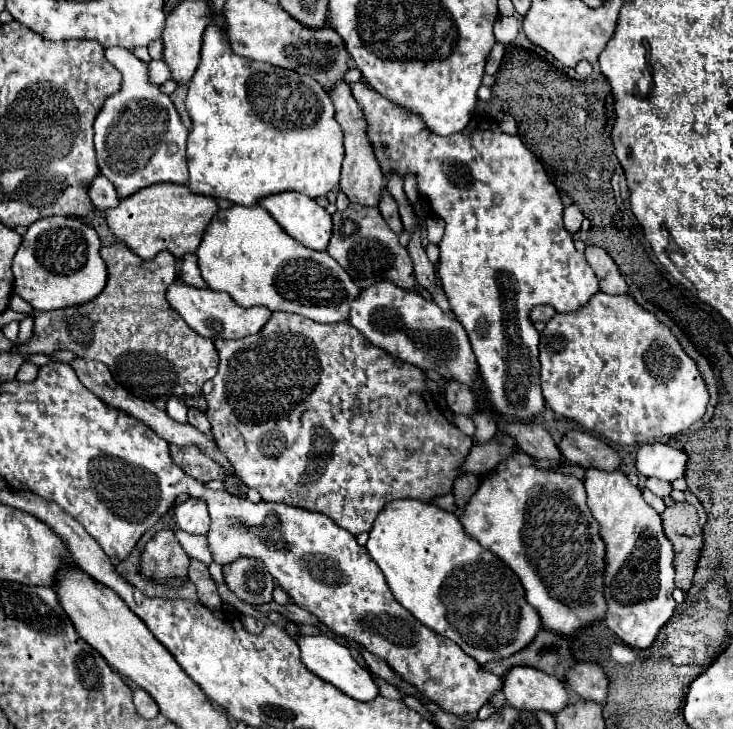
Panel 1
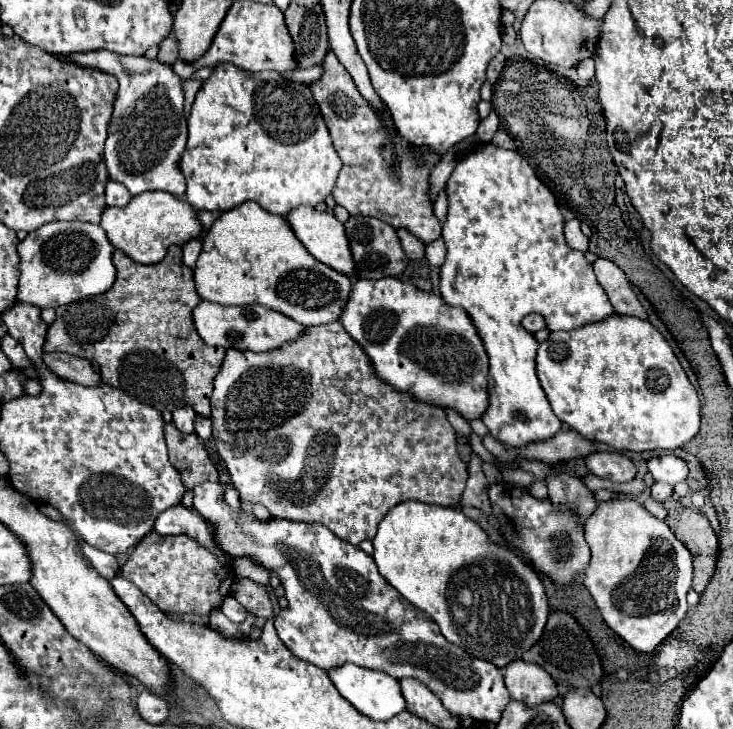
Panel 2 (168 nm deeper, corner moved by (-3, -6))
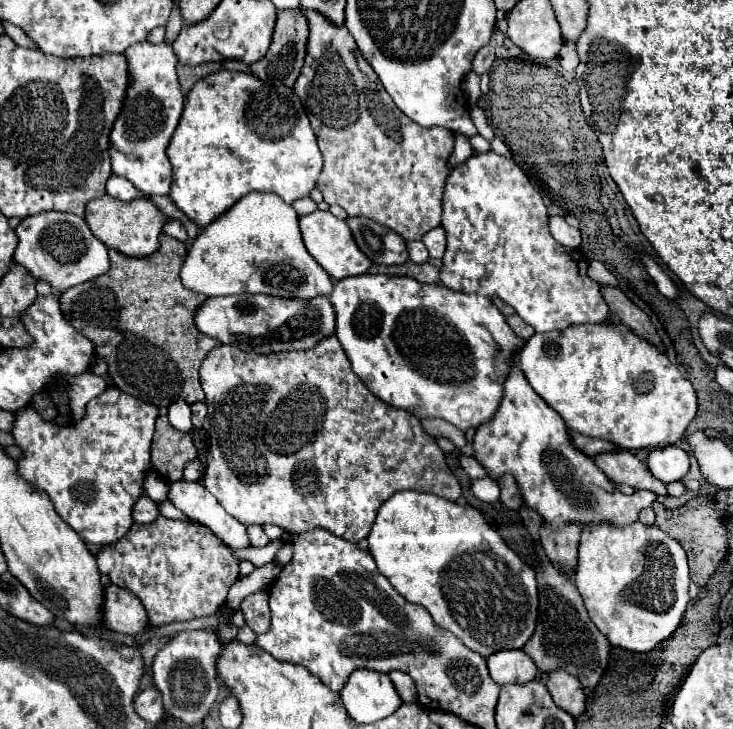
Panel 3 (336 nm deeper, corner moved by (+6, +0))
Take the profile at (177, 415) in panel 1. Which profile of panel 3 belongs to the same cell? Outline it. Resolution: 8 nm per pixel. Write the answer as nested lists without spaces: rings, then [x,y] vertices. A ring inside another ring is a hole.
[[[177,399],[175,403],[169,405],[169,421],[175,429],[179,431],[191,431],[191,409],[189,403],[185,403],[183,399]]]

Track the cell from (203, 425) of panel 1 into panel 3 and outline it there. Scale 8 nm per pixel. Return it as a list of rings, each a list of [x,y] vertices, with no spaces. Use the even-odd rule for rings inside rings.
[[[193,403],[191,411],[193,411],[193,427],[199,429],[203,425],[205,415],[207,415],[207,405],[205,403]]]

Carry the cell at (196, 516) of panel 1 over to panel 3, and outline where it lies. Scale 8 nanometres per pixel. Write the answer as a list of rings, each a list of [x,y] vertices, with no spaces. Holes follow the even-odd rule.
[[[147,495],[137,499],[137,503],[133,505],[135,523],[153,523],[157,517],[159,517],[159,511],[157,511],[157,503],[153,503],[153,499],[149,499]]]

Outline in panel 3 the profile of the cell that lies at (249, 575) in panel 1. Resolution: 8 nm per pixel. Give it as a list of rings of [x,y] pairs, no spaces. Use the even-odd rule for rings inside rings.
[[[257,591],[249,597],[245,597],[245,601],[241,603],[241,613],[245,615],[245,621],[253,629],[255,635],[261,635],[261,633],[269,631],[271,615],[269,615],[269,605],[267,605],[267,593],[265,591]]]

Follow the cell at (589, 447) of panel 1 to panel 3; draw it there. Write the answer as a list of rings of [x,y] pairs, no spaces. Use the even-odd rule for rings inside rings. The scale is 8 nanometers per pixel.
[[[613,451],[593,457],[597,467],[617,485],[629,485],[633,489],[649,489],[655,495],[667,497],[667,487],[659,481],[649,467],[631,451]]]

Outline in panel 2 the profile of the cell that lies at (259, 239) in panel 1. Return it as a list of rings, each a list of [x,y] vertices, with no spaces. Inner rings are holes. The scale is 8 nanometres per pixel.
[[[246,201],[230,213],[222,213],[202,235],[202,253],[194,269],[200,299],[220,305],[260,303],[300,325],[326,325],[338,321],[350,297],[352,279],[316,261],[294,237],[286,217],[264,211]]]

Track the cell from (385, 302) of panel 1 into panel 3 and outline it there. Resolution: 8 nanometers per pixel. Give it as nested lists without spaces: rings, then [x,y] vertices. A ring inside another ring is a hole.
[[[355,275],[335,281],[331,303],[337,313],[337,331],[353,373],[383,403],[411,411],[419,419],[439,417],[457,429],[477,429],[493,419],[503,399],[503,383],[509,375],[509,359],[519,353],[525,339],[517,337],[491,299],[477,293],[453,291],[441,283],[423,285],[411,277]]]

